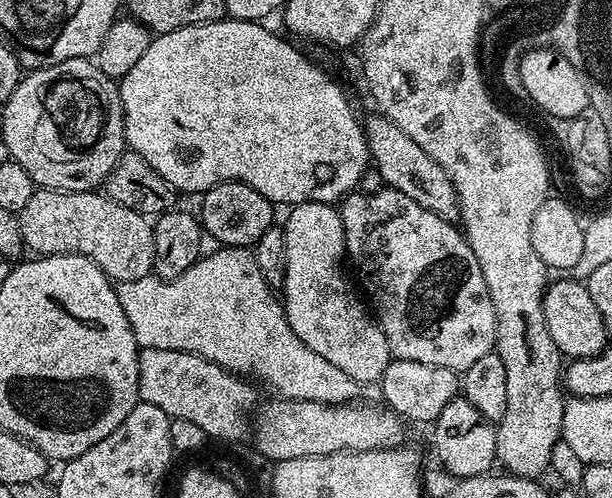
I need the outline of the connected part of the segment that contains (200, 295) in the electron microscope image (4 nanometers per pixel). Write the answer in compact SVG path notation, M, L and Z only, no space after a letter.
M222 246L212 256L199 258L188 272L175 278L151 276L135 282L119 282L116 286L120 308L132 324L132 332L141 348L172 348L189 354L199 354L210 362L220 364L255 383L263 382L274 389L275 395L283 398L303 398L313 402L353 402L359 397L359 383L353 382L336 368L328 364L292 332L286 319L285 309L279 295L260 276L256 260L249 249L241 246Z

